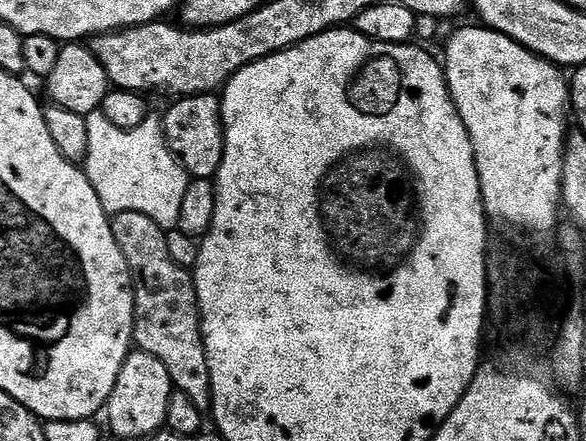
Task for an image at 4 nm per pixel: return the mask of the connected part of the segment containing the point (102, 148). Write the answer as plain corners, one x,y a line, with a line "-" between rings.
98,112
88,115
87,126
89,155
83,169
106,212
111,216
119,212
143,212
143,216
151,216
151,220
158,222
162,230
174,229
183,192
187,192
191,179
169,150
162,119
150,116
139,128
124,130
115,128
111,120

